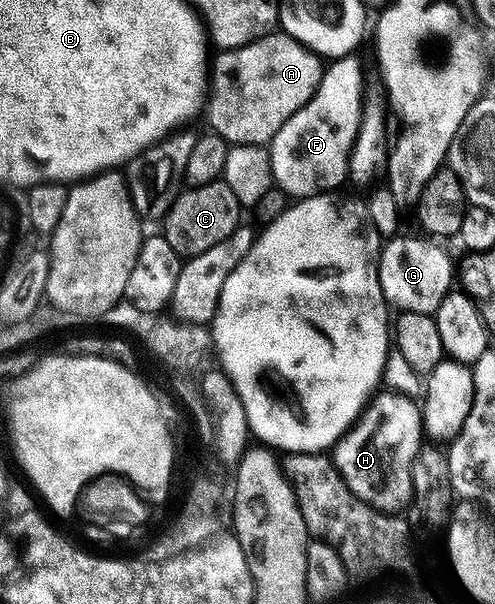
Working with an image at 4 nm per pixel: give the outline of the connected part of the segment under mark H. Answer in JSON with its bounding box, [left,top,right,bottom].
[330,389,422,513]

